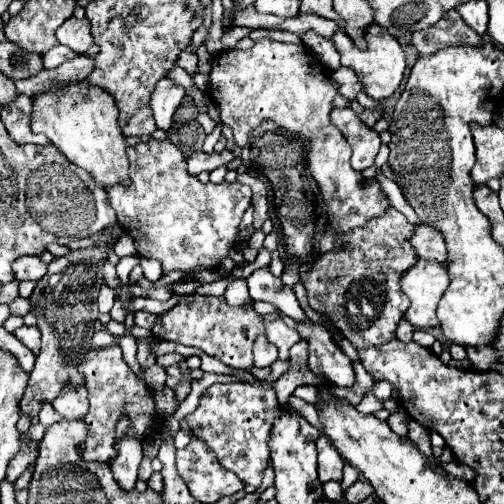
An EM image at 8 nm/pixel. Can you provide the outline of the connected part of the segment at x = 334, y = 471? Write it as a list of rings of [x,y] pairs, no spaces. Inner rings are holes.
[[[320,436],[316,440],[316,448],[318,448],[318,478],[320,482],[330,482],[342,480],[342,466],[344,466],[344,458],[340,456],[340,452],[336,452],[336,448],[332,448],[332,442],[326,436]]]

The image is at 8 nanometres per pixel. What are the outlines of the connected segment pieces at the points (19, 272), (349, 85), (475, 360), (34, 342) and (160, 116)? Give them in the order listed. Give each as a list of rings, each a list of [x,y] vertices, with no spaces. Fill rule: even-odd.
[[[24,256],[12,264],[18,280],[40,280],[46,274],[46,264],[38,256]]]
[[[340,66],[338,70],[330,72],[330,76],[336,78],[336,82],[340,84],[340,94],[348,100],[356,100],[356,96],[362,92],[362,82],[360,78],[354,74],[352,68],[344,68]]]
[[[488,346],[488,348],[466,348],[466,352],[468,352],[472,366],[478,372],[488,372],[492,366],[500,364],[500,354],[492,346]]]
[[[22,326],[12,332],[22,344],[26,344],[34,354],[40,352],[40,332],[36,326]]]
[[[158,82],[156,84],[150,106],[152,106],[158,128],[162,128],[162,130],[170,128],[172,114],[180,106],[184,96],[186,96],[186,90],[182,86],[178,86],[176,82]]]

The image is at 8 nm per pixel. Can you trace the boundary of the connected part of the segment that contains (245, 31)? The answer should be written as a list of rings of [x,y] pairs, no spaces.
[[[234,27],[222,35],[221,42],[225,49],[232,49],[241,39],[247,37],[250,32],[251,30],[248,28]]]

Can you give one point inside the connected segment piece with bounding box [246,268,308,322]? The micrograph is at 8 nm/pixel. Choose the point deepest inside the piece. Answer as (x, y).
(263, 286)

